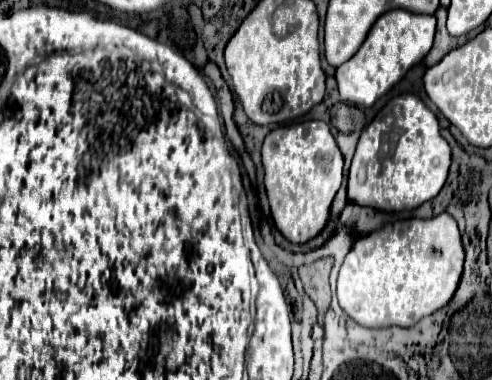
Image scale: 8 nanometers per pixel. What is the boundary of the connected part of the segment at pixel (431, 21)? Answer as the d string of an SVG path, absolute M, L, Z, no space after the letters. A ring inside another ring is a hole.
M390 10L382 14L374 26L370 28L366 40L360 50L342 66L336 68L338 92L342 102L350 102L354 106L374 106L374 102L384 96L390 88L394 88L406 72L422 62L432 48L436 32L436 18L426 14L412 14L406 10Z

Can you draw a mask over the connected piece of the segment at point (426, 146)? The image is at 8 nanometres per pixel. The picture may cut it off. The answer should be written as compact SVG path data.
M414 96L390 100L364 128L350 166L348 200L384 212L414 210L432 200L446 182L450 168L450 146L440 136L440 126L432 110Z

